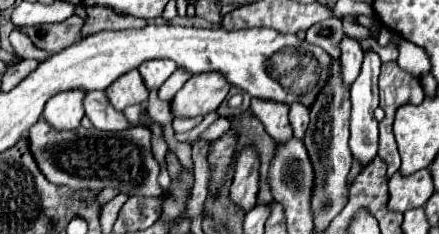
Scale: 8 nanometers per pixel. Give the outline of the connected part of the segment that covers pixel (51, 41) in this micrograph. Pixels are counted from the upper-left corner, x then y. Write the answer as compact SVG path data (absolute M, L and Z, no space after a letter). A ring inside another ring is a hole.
M70 16L64 22L56 24L40 24L40 26L22 26L20 30L30 36L36 48L42 48L50 54L58 54L60 50L66 50L74 42L84 40L82 36L84 18Z

